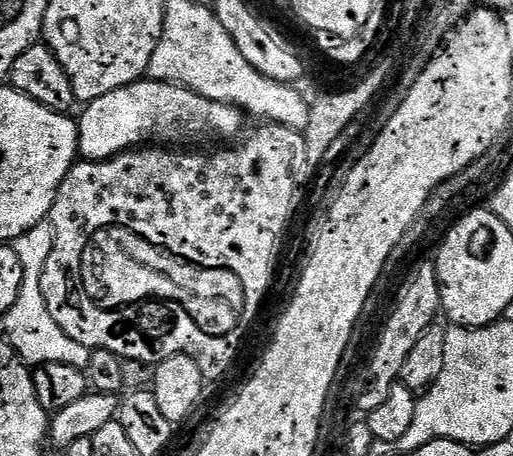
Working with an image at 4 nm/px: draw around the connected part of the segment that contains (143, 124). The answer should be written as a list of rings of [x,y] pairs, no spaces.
[[[141,78],[130,86],[122,86],[110,94],[102,94],[102,98],[87,101],[85,110],[78,116],[76,143],[79,155],[84,160],[110,160],[113,156],[119,156],[121,152],[139,149],[147,145],[157,136],[160,141],[168,146],[180,146],[184,139],[204,140],[207,136],[236,136],[241,135],[240,127],[246,121],[245,113],[233,106],[233,104],[219,104],[213,100],[202,98],[197,92],[188,88],[181,88],[179,84],[163,84],[157,80]]]

